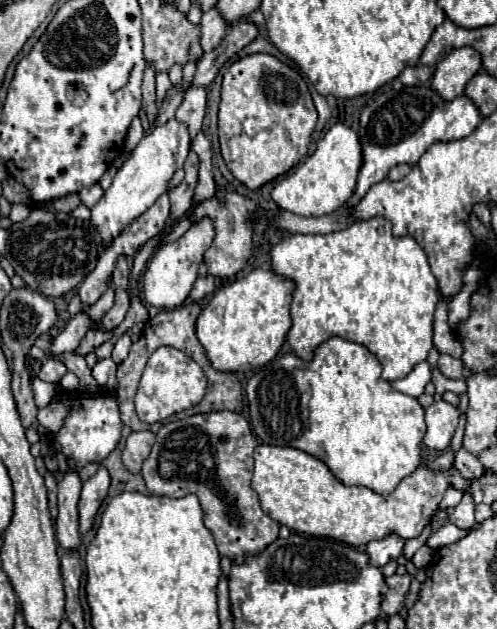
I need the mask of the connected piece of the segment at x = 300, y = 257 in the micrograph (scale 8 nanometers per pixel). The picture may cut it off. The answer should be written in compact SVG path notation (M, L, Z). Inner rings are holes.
M372 217L366 221L354 221L348 229L328 235L286 235L272 249L272 269L296 283L288 343L304 361L310 361L314 349L334 335L368 347L382 363L382 377L386 381L402 379L414 369L414 365L426 361L432 349L434 309L440 301L438 283L430 271L424 249L410 235L394 237L388 219Z

